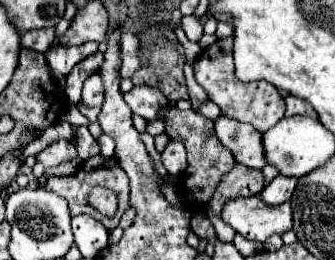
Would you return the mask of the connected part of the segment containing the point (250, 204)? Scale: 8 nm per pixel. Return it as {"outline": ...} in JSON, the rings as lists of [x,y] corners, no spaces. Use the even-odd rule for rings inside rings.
{"outline":[[[259,195],[239,197],[223,207],[223,221],[247,239],[267,241],[271,235],[283,235],[291,231],[291,205],[267,205]]]}

